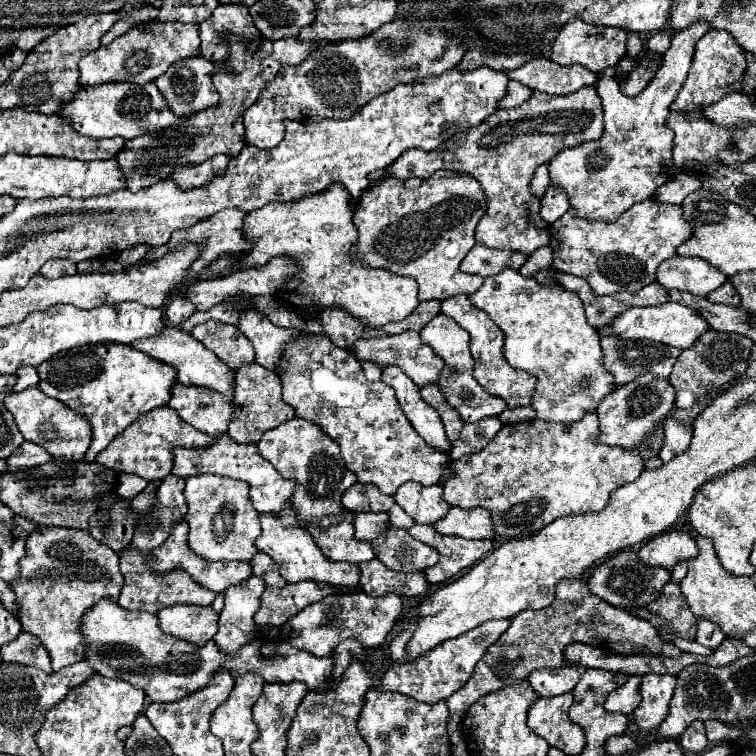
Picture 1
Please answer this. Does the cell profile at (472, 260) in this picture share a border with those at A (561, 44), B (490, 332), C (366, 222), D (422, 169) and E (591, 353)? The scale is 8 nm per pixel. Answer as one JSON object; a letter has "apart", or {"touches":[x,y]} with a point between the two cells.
{"A":"apart","B":"apart","C":{"touches":[468,272]},"D":{"touches":[502,248]},"E":{"touches":[501,272]}}

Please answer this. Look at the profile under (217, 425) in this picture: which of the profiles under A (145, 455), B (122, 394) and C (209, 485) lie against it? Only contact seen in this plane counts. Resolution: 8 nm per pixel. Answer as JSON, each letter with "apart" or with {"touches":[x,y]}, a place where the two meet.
{"A":{"touches":[188,422]},"B":{"touches":[170,393]},"C":"apart"}

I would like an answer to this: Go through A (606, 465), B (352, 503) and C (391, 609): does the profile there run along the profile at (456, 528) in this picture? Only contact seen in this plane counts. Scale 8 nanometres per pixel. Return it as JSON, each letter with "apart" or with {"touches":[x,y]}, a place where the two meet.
{"A":{"touches":[482,508]},"B":"apart","C":"apart"}

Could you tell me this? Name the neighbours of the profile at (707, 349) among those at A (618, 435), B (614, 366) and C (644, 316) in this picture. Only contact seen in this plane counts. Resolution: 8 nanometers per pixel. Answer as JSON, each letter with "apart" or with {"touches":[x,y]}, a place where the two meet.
{"A":{"touches":[674,391]},"B":{"touches":[675,364]},"C":{"touches":[695,340]}}

